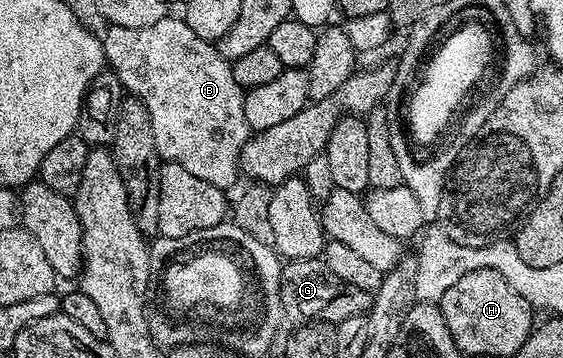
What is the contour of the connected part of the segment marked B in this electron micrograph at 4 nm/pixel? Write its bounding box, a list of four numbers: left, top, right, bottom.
[101,16,251,191]

